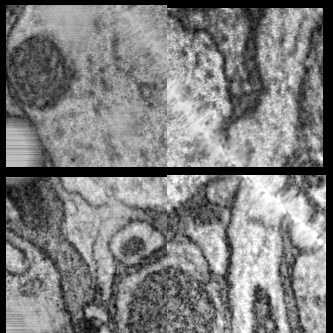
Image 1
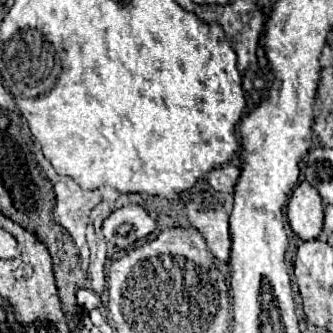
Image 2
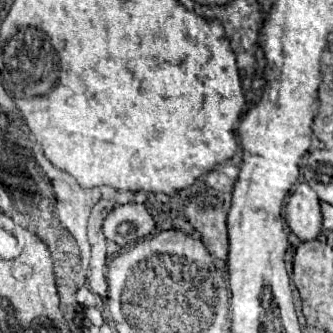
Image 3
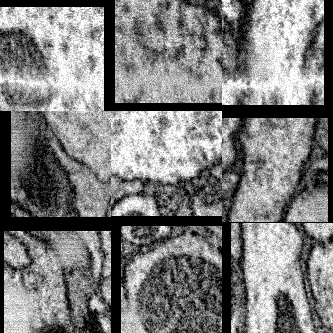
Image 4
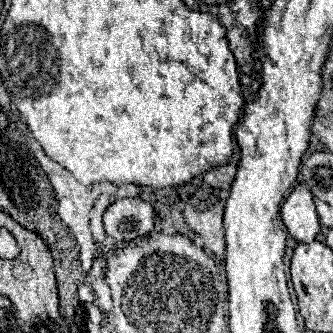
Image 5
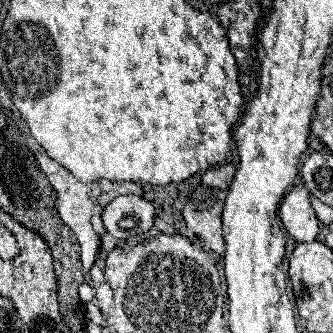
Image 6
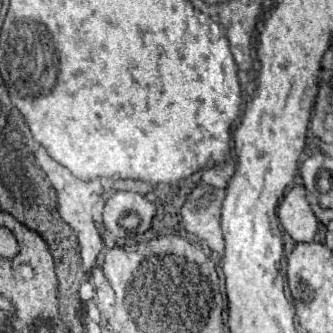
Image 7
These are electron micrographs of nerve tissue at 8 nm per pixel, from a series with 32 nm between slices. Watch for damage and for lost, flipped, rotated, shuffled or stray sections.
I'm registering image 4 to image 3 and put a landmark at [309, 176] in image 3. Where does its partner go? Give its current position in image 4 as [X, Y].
[311, 183]

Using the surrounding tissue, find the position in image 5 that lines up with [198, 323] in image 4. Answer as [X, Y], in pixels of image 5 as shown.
[181, 320]

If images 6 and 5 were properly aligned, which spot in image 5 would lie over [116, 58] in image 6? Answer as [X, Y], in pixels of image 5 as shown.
[116, 58]

